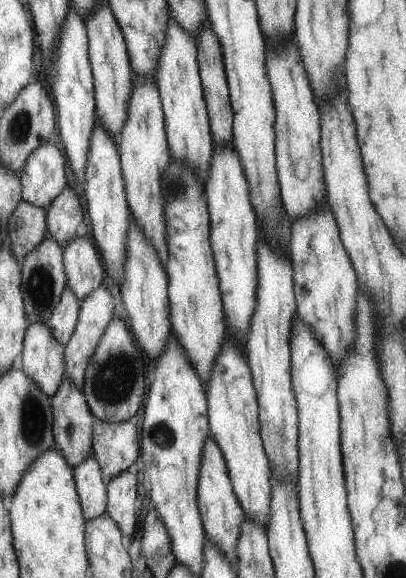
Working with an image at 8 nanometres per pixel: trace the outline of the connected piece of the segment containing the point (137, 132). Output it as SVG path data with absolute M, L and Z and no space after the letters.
M132 73L132 88L126 100L126 118L115 138L125 199L129 216L142 228L144 236L150 240L156 250L158 260L166 266L168 250L166 250L166 228L164 228L164 208L160 196L160 172L164 172L168 164L169 150L165 137L164 119L155 80L150 76L136 76Z

